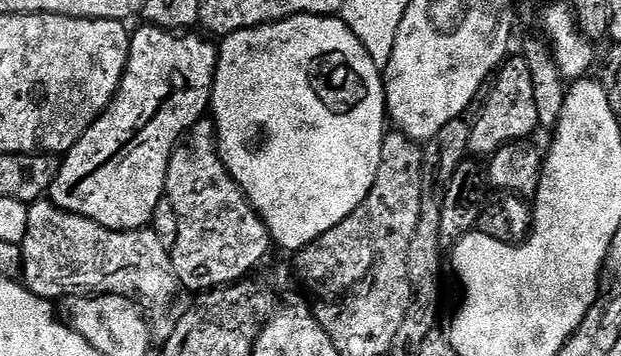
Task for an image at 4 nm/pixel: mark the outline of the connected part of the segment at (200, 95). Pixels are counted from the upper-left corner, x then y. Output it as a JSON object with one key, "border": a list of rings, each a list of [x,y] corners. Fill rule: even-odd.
{"border":[[[146,23],[140,24],[139,30],[131,33],[131,46],[129,47],[129,59],[123,72],[123,78],[119,84],[119,89],[115,93],[114,99],[109,103],[109,107],[100,117],[92,123],[89,131],[81,135],[81,139],[75,146],[62,158],[59,166],[59,174],[54,183],[51,184],[49,200],[73,215],[83,216],[85,219],[92,220],[93,223],[100,224],[101,227],[118,229],[121,232],[128,232],[130,229],[146,229],[154,222],[155,212],[162,201],[165,200],[167,191],[167,172],[169,171],[169,161],[179,142],[186,137],[197,122],[204,120],[211,104],[211,88],[215,85],[215,68],[219,62],[219,50],[214,40],[206,36],[198,37],[195,31],[172,31],[170,29],[158,29],[155,25]]]}

